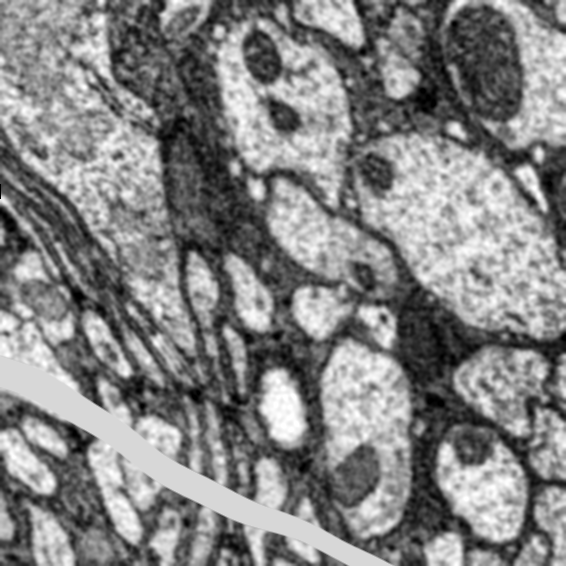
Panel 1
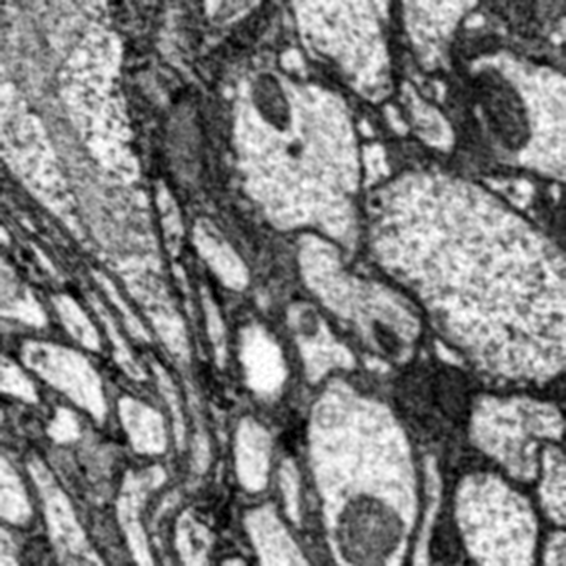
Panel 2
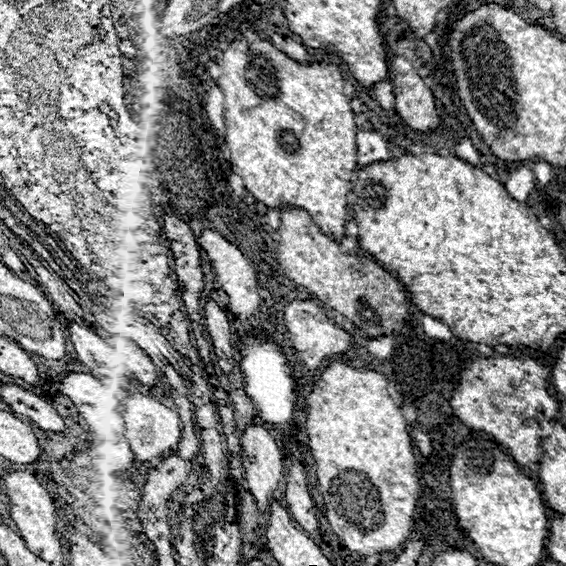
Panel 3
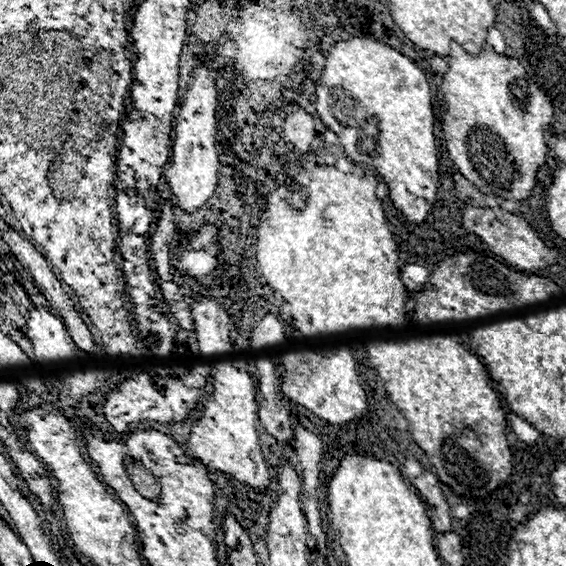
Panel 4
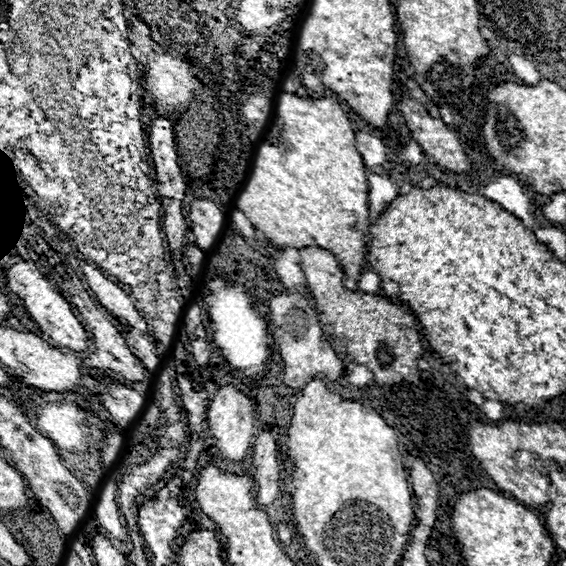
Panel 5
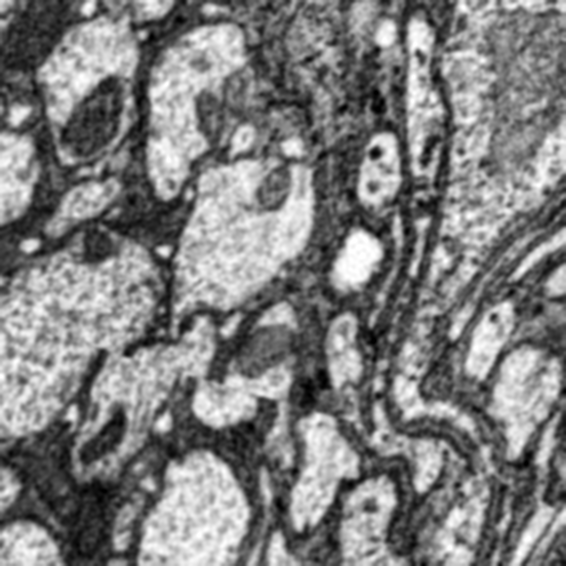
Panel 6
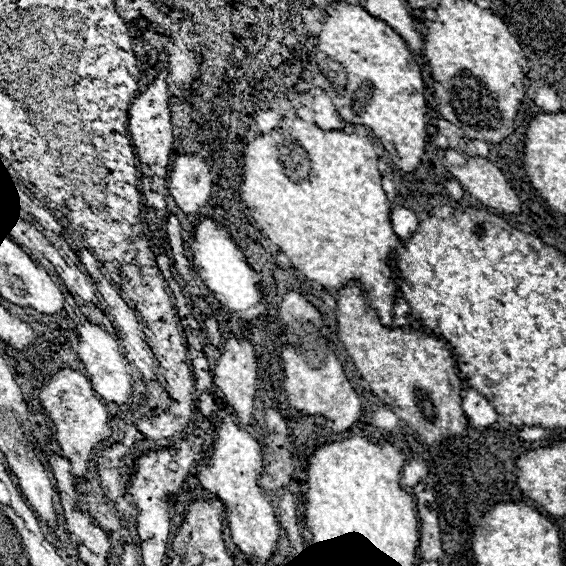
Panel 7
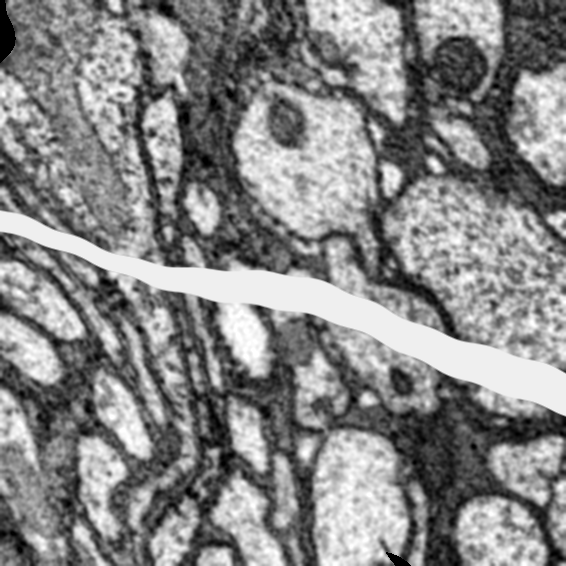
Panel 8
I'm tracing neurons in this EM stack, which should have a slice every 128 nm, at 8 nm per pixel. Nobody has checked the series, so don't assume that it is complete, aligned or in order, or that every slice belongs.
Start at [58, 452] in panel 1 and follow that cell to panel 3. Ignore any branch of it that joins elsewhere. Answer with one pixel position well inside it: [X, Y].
[26, 403]

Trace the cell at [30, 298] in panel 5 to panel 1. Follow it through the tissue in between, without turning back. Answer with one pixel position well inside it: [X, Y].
[100, 336]

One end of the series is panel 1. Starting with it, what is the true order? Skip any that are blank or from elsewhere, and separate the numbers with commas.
1, 3, 2, 5, 8, 7, 6, 4

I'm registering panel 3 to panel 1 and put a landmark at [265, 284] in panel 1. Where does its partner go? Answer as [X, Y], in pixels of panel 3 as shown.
[258, 291]

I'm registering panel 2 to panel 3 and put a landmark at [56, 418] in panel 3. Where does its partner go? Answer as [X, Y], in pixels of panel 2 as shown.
[51, 410]

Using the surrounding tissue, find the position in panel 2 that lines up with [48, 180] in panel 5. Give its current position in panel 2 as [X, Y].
[31, 166]

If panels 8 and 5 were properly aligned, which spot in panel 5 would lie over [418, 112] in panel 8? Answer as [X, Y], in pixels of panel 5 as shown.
[415, 137]

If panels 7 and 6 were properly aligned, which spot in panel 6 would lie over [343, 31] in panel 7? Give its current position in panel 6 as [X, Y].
[237, 33]

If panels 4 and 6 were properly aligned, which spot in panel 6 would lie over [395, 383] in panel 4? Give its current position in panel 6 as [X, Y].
[162, 398]

